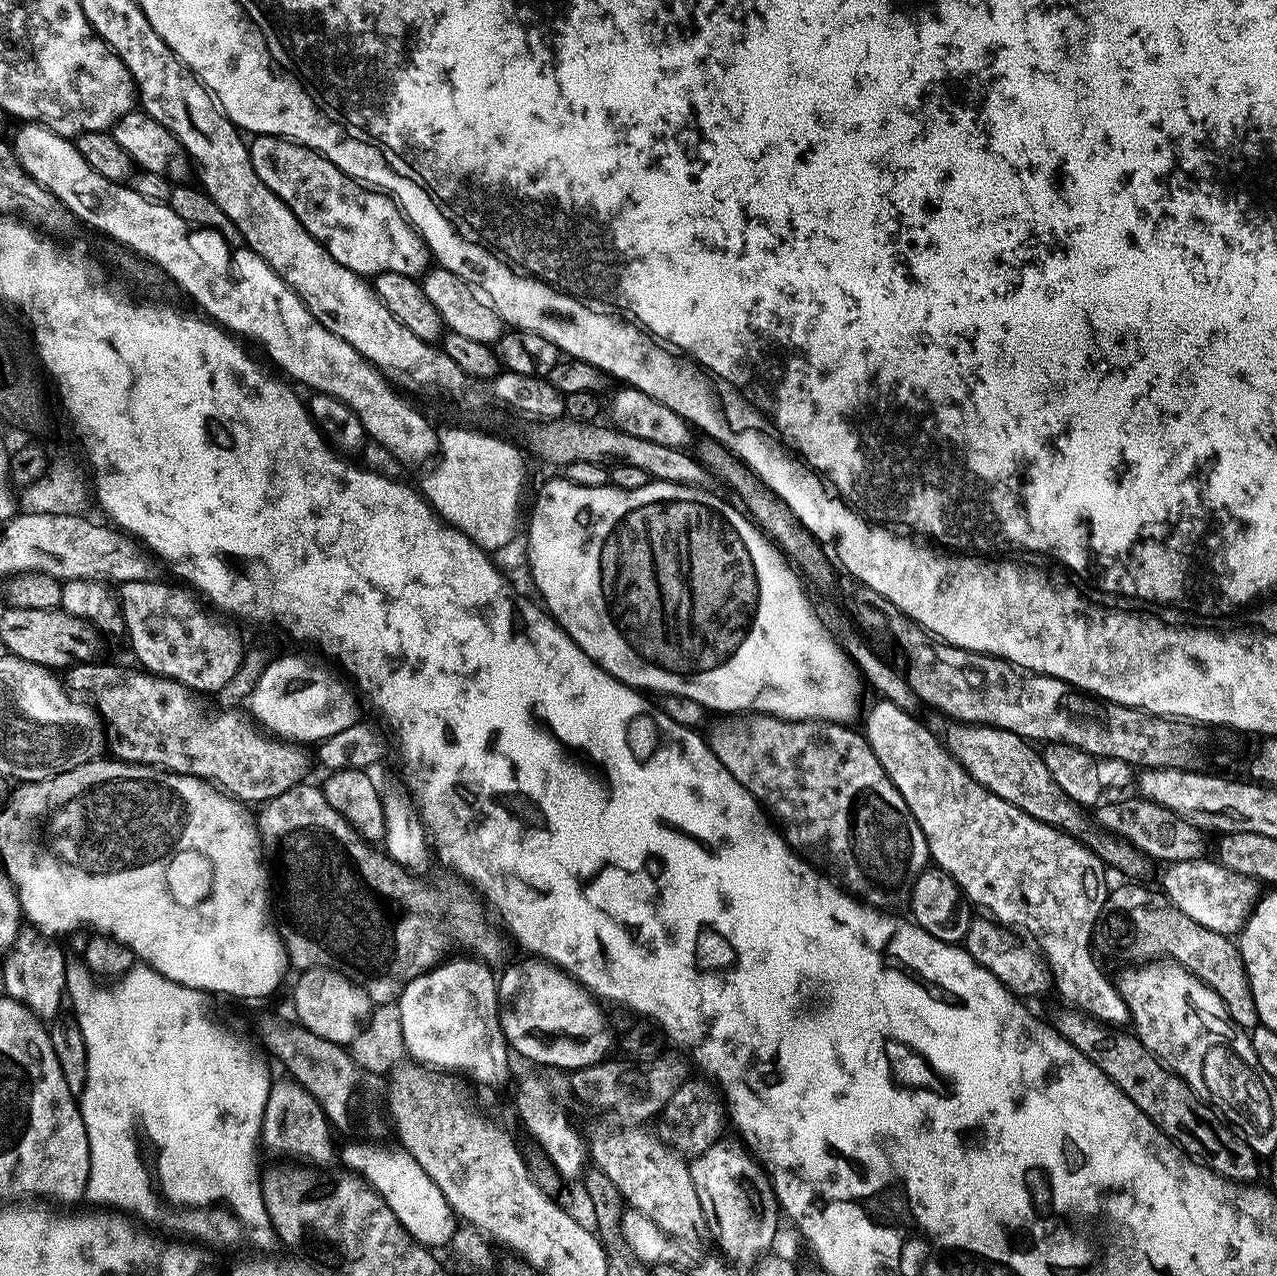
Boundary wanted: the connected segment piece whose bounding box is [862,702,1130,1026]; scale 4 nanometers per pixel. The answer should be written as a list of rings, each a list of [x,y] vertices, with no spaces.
[[[880,702],[869,714],[862,732],[882,770],[890,782],[894,782],[898,794],[902,794],[909,814],[916,819],[916,827],[922,830],[931,863],[950,874],[961,893],[967,899],[969,896],[980,910],[991,914],[1001,925],[1025,928],[1033,936],[1031,939],[1047,960],[1056,990],[1065,1003],[1104,1023],[1113,1026],[1126,1024],[1130,1014],[1125,1000],[1117,985],[1100,974],[1100,968],[1092,961],[1092,952],[1088,949],[1091,924],[1101,919],[1104,903],[1108,901],[1110,884],[1104,881],[1105,865],[1087,844],[1080,843],[1076,837],[1046,822],[1038,822],[1038,818],[1030,818],[1030,814],[1018,810],[1018,806],[986,790],[955,760],[941,741],[940,744],[936,741],[935,734],[914,717],[912,712],[903,712],[894,704]]]

